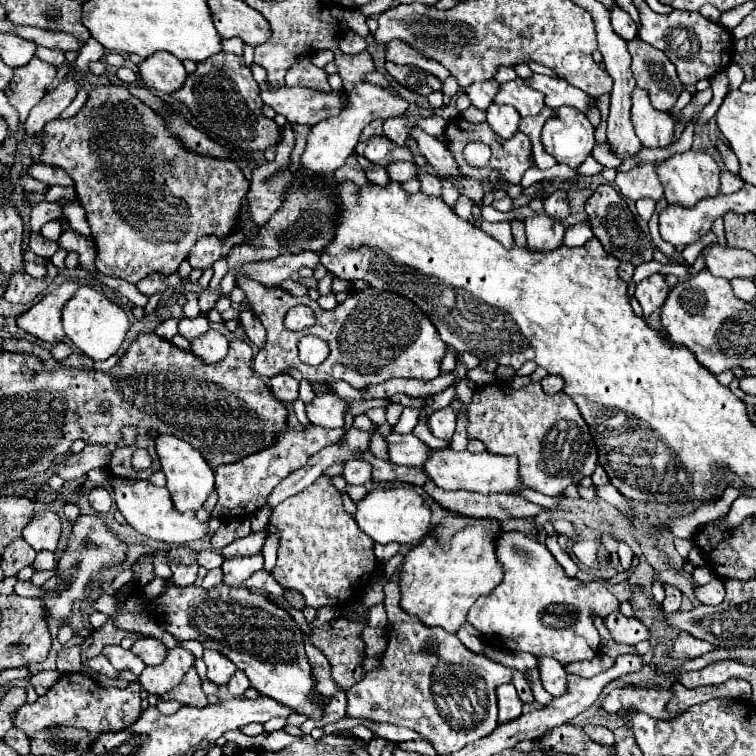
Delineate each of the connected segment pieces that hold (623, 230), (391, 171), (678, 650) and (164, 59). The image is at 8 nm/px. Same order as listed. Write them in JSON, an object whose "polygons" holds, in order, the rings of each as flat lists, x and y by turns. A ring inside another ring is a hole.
{"polygons":[[[600,185,592,197,586,203,586,213,588,213,588,221,592,225,594,237,600,239,600,243,604,245,604,249,616,257,622,263,632,263,634,267,652,261,654,255,654,245,652,239,646,239,646,235,642,233,642,229,638,227,632,211,628,209,626,201,622,195,616,193,614,187,610,185]],[[394,161,390,165,386,165,386,171,390,175,390,179,394,181,408,181,408,179,414,179,414,171,418,169,416,163,402,163,402,161]],[[680,631,680,635,672,643,670,657,674,657,674,659,694,659,694,657,700,657,708,651,714,651,714,647,710,643,704,643,696,637]],[[156,51,138,65,138,73,148,89,160,93,174,93,186,79,186,69,180,59,168,51]]]}

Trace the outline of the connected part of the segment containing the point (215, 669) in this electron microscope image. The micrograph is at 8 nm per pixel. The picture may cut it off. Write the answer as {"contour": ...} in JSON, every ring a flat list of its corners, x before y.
{"contour":[[204,651,204,661,208,667,206,677,216,685,226,685,230,681,232,673,236,671,234,663,230,663,230,659,220,655,218,651]]}

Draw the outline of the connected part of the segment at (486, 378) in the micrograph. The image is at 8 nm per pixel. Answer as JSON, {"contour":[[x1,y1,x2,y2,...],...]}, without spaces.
{"contour":[[480,366,468,370,467,377,479,386,483,386,486,382,487,385,491,385,494,382,494,373,486,372]]}

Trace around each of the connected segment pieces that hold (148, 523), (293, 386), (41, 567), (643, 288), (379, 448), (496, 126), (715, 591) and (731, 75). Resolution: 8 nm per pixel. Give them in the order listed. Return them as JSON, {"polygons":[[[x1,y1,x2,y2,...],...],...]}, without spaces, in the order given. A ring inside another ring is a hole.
{"polygons":[[[136,481,132,485,116,485,114,499,116,499,116,507,124,515,126,523,150,539,164,541,170,545,184,545,184,543,202,539,208,533,208,523,200,523,194,517,196,513,192,513,192,511,180,513,172,507,172,499,170,499,166,487,156,487,148,481]],[[280,373,270,379,270,389,274,397,282,403,292,403,298,399,298,381,286,373]],[[49,551,38,552,32,566,35,568,36,572,55,569,55,554]],[[654,273,654,275,642,279,642,283,636,285,636,295,634,297,638,299,638,303,644,309,644,315,648,317,652,311,656,311,664,305,668,293,670,293,670,287,664,281,664,275]],[[378,433,370,439,370,451,372,451,376,457,380,457,380,459,388,459,388,457,386,457,386,443,384,443,384,439,382,439]],[[490,105,488,107,488,119,490,127,504,139,510,139,516,131,518,131,518,123,520,123,520,115,516,115,514,107,508,105]],[[712,579,706,585,694,587,694,595,702,605,720,605,724,601,724,583,720,579]],[[731,62,726,68,725,73,730,82,729,89,739,89,740,85,744,81,744,73,741,67,738,64]]]}

